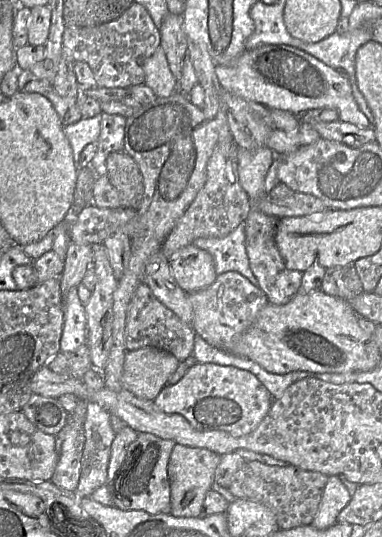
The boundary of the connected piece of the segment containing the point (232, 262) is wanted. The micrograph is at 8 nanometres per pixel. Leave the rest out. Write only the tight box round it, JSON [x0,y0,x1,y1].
[193,221,258,286]

